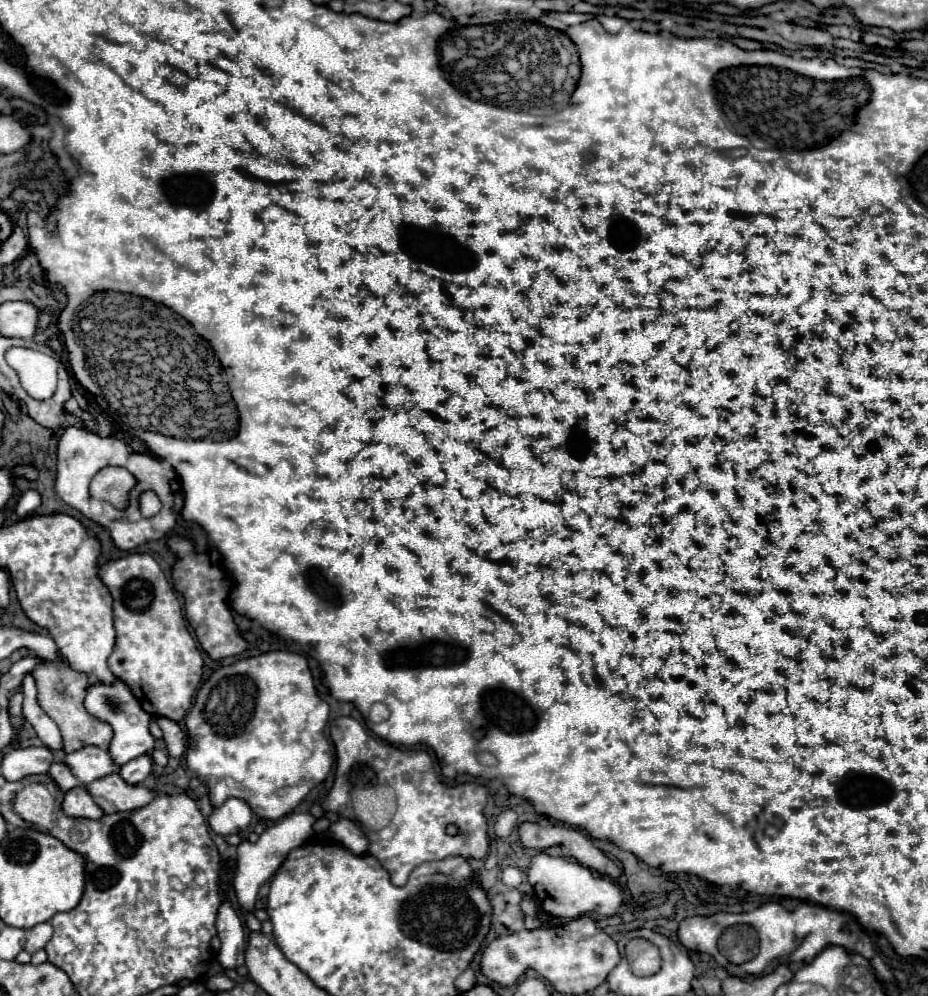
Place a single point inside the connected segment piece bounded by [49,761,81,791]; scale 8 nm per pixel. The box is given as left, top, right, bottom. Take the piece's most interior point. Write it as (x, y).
(59, 771)

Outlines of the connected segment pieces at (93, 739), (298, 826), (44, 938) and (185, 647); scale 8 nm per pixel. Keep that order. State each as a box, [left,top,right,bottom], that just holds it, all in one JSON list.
[[33,659,113,753],[233,813,315,913],[25,923,53,955],[99,553,203,721]]

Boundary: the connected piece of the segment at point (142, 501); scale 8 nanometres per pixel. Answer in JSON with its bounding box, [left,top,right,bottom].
[139,491,161,517]

